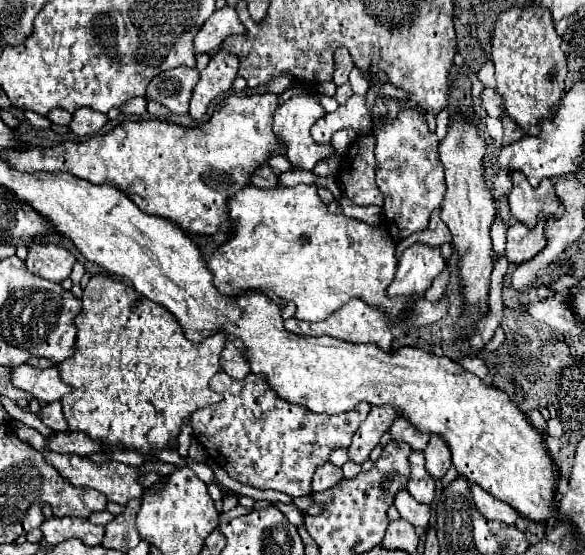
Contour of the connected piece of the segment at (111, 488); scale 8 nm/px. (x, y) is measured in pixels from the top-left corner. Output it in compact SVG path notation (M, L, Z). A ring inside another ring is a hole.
M43 450L43 456L71 484L85 486L85 488L95 488L95 490L103 492L109 502L127 504L131 498L141 498L143 492L145 492L145 488L139 482L139 478L143 474L135 466L129 466L129 464L123 464L123 462L115 462L115 460L107 460L107 462L101 462L101 464L93 464L89 458L75 456L75 454L73 456L71 454L59 454L59 452L51 452L51 450Z

